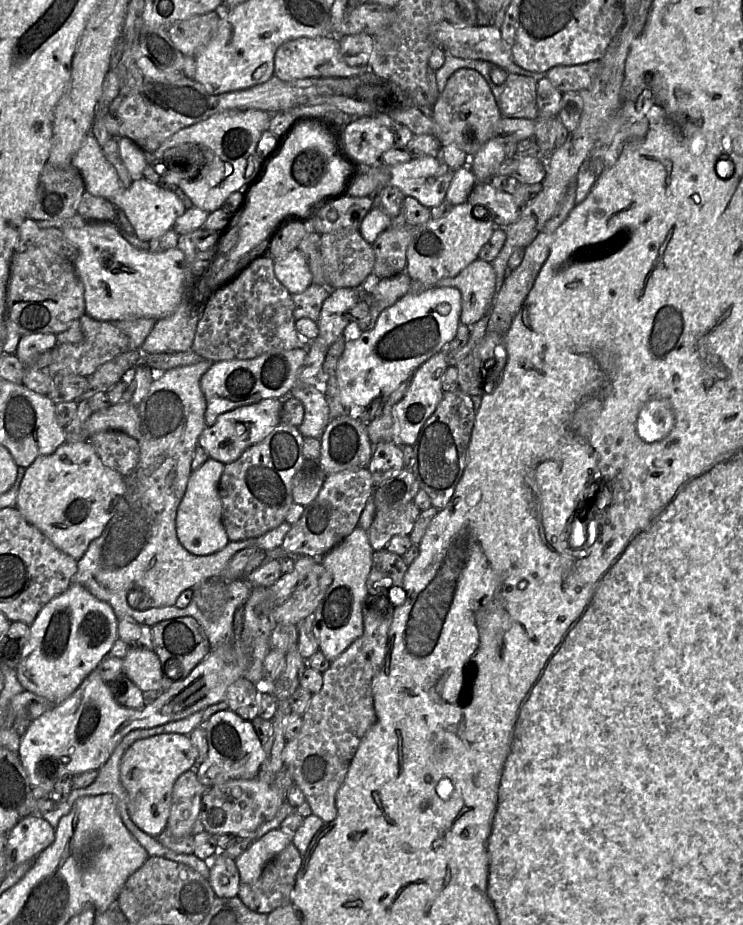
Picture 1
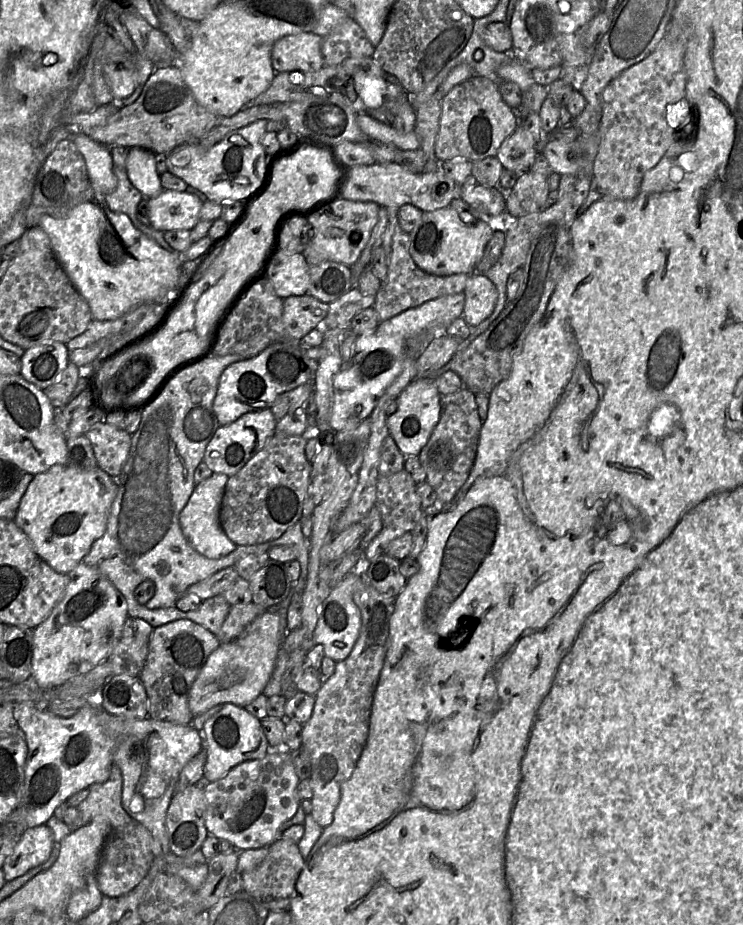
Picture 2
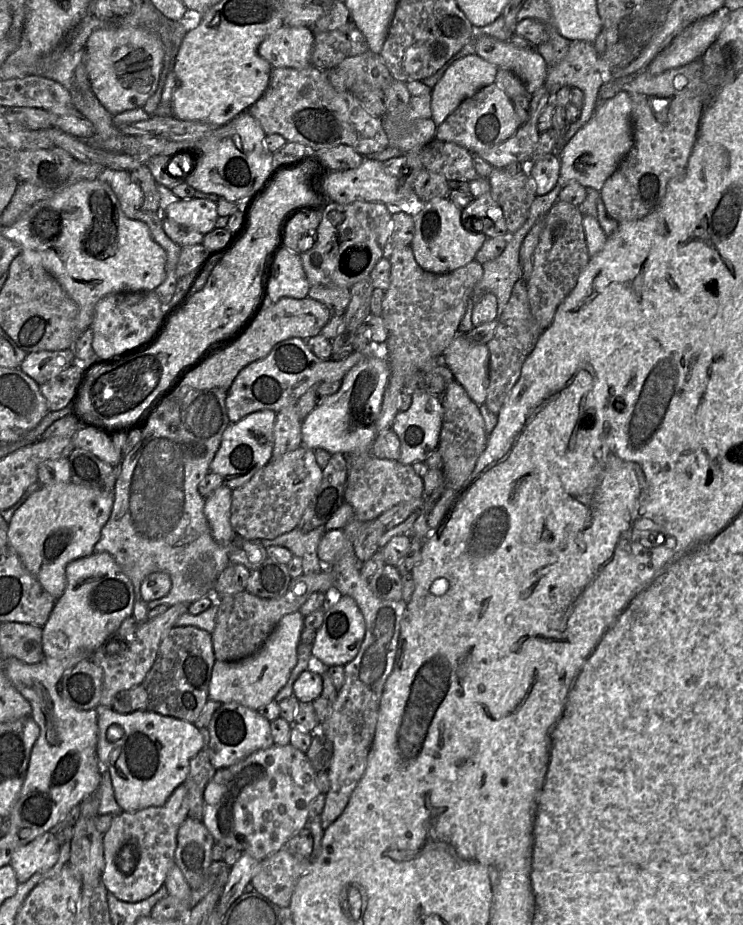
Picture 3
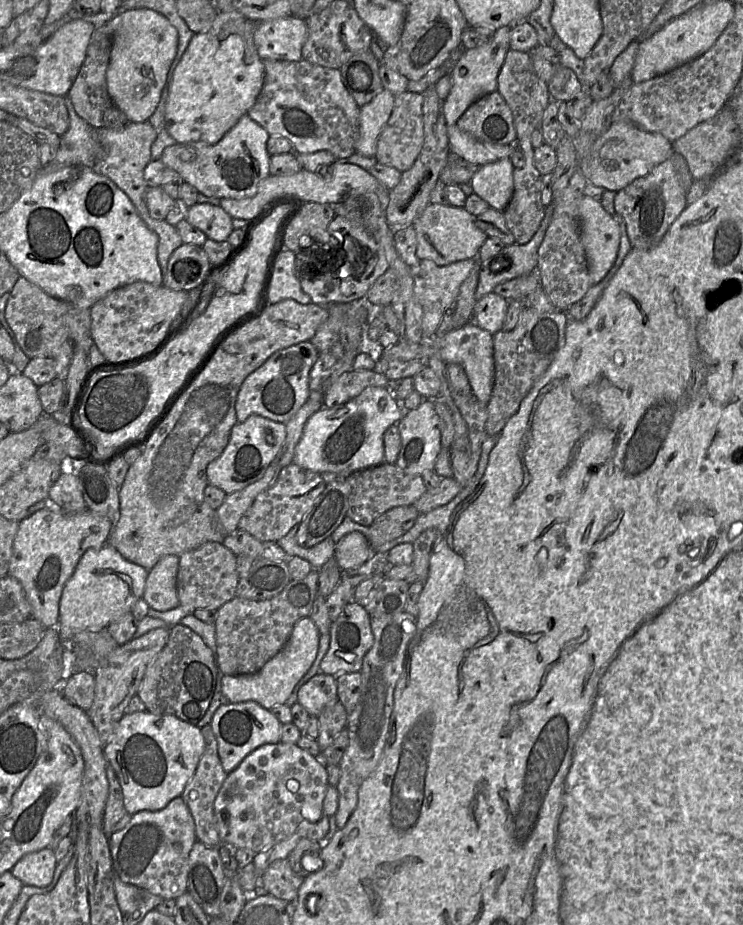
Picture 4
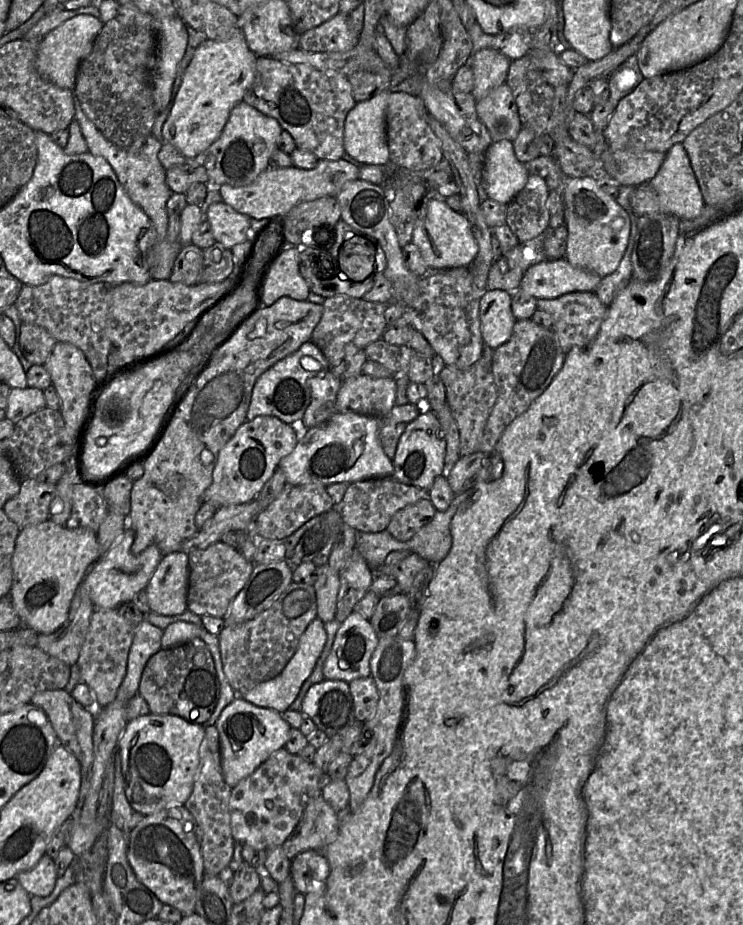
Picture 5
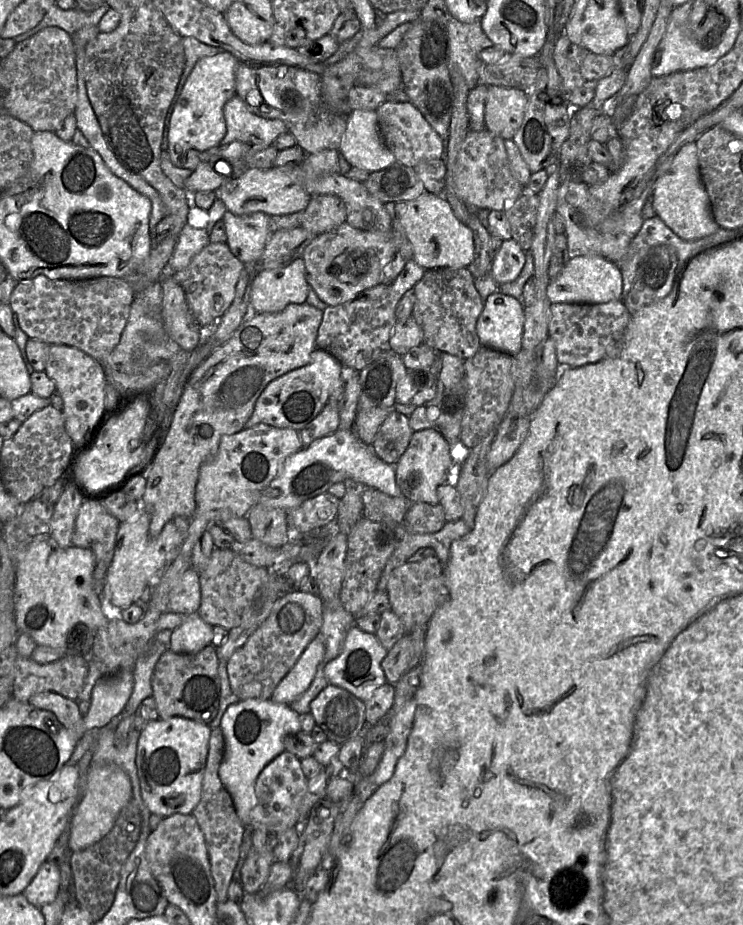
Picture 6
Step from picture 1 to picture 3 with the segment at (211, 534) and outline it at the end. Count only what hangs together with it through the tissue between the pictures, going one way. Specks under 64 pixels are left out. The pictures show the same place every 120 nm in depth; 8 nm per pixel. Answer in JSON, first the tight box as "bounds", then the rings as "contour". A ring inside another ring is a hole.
{"bounds":[204,484,236,544],"contour":[[[223,484],[205,498],[204,514],[213,538],[219,544],[229,544],[236,535],[230,524],[232,490]]]}

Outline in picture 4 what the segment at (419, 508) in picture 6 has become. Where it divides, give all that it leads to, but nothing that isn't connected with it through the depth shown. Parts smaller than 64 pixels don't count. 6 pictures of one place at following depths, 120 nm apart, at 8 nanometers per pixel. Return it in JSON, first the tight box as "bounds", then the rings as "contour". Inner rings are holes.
{"bounds":[366,505,420,552],"contour":[[[413,505],[394,507],[384,512],[369,526],[366,536],[369,545],[378,552],[381,545],[410,530],[419,515],[420,512]]]}

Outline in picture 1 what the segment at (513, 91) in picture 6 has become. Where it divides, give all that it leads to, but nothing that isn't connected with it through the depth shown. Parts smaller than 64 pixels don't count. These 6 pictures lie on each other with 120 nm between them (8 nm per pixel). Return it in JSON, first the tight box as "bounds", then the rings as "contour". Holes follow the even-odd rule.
{"bounds":[432,69,502,156],"contour":[[[472,69],[457,70],[432,106],[435,136],[440,144],[455,144],[473,156],[494,136],[494,127],[502,118],[495,97],[486,80]]]}

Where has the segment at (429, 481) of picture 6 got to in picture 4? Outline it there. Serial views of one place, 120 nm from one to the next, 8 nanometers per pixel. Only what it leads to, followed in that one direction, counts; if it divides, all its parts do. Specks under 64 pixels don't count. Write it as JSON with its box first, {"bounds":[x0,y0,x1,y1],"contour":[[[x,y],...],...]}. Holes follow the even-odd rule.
{"bounds":[396,398,441,475],"contour":[[[424,398],[414,410],[406,412],[397,423],[401,436],[401,449],[396,465],[405,473],[421,475],[426,470],[434,470],[441,446],[440,420],[434,399]]]}

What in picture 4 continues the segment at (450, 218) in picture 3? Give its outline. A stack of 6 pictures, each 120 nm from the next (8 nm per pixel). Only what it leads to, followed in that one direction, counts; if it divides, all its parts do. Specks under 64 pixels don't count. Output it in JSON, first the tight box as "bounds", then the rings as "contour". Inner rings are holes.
{"bounds":[413,203,488,266],"contour":[[[429,203],[414,219],[413,227],[416,233],[416,255],[420,260],[430,260],[439,266],[476,258],[488,237],[480,230],[472,216],[465,208],[450,204]]]}

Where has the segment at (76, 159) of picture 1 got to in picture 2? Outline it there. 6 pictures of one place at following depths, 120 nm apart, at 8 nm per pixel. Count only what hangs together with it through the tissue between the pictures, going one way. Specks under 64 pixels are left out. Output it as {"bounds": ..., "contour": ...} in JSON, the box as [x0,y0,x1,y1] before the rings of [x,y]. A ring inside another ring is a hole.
{"bounds":[69,133,203,231],"contour":[[[76,133],[69,138],[83,156],[90,185],[94,196],[106,196],[117,186],[117,178],[113,172],[110,150],[84,133]],[[163,190],[154,198],[145,199],[145,216],[158,231],[192,230],[200,221],[203,202],[187,192]]]}

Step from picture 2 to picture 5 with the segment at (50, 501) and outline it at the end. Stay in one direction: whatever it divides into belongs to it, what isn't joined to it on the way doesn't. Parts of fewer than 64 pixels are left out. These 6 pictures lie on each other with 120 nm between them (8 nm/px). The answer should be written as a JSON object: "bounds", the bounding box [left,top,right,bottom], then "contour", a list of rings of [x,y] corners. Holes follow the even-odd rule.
{"bounds":[10,519,99,634],"contour":[[[48,519],[20,529],[12,559],[10,598],[22,622],[38,634],[51,634],[67,620],[71,602],[85,574],[99,558],[95,531],[69,529]]]}

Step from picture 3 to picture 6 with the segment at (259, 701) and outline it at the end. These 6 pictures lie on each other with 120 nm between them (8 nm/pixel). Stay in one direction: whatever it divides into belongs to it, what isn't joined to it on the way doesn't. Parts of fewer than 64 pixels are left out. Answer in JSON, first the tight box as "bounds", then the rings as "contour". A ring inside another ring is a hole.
{"bounds":[270,633,325,705],"contour":[[[319,633],[305,648],[292,669],[279,682],[270,699],[276,703],[289,705],[303,694],[314,679],[325,650],[323,636]]]}

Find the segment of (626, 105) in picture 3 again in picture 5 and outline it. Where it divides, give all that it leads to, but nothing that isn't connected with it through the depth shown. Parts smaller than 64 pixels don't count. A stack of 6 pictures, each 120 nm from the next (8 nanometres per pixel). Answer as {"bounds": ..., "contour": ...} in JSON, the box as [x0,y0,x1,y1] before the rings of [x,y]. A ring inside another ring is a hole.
{"bounds":[600,144,666,186],"contour":[[[607,144],[600,154],[602,170],[620,186],[639,186],[658,173],[666,154],[655,151],[611,150]]]}

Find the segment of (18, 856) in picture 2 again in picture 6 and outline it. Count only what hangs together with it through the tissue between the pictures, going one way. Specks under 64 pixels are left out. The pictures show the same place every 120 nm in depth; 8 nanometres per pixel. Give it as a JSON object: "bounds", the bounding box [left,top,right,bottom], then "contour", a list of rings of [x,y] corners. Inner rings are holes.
{"bounds":[22,861,60,908],"contour":[[[45,861],[22,892],[26,900],[36,908],[52,903],[60,890],[58,866]]]}

